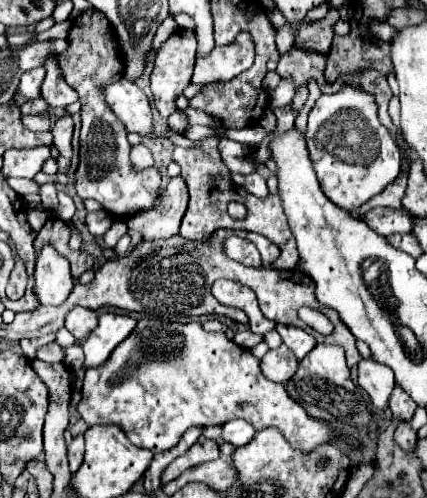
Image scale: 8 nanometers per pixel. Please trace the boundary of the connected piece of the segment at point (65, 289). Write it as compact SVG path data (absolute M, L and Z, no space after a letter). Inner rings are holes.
M44 245L36 257L34 269L34 293L40 305L60 305L70 295L74 279L70 275L70 263L52 245Z

